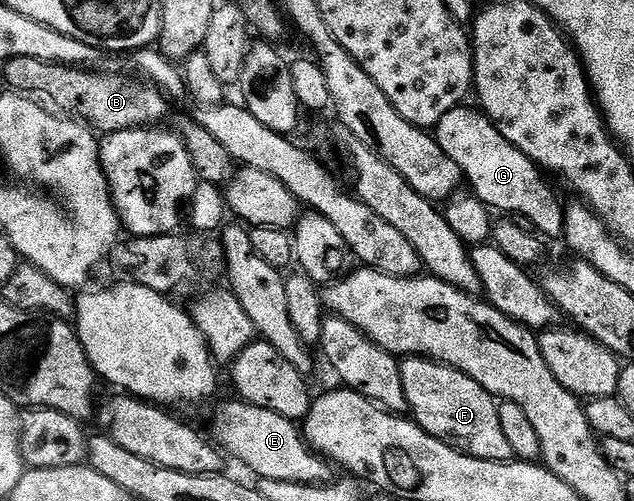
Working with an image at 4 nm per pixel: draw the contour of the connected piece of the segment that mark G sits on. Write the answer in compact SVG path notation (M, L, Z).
M470 106L457 107L440 117L438 126L432 131L440 149L444 149L444 153L448 153L456 165L460 165L468 187L470 183L469 190L481 203L495 212L507 211L510 217L528 217L537 234L547 240L557 235L559 238L566 230L566 212L557 193L546 184L547 176L527 155L520 153L520 149L516 149L516 145L512 145L512 141L508 141L500 129L496 129L485 111Z

